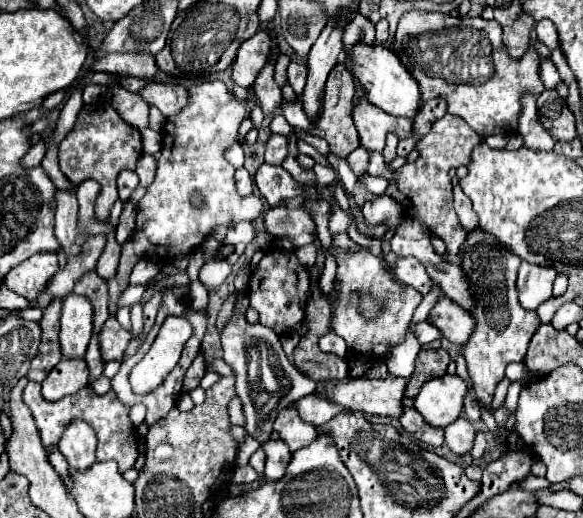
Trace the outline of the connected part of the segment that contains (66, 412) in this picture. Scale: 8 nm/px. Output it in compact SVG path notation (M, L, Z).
M29 383L23 391L23 401L29 405L29 409L33 411L37 429L41 433L43 445L47 449L51 449L51 445L57 447L59 437L63 435L63 429L75 419L79 417L81 421L87 421L99 439L97 445L97 461L107 461L107 459L115 459L119 463L119 473L125 473L127 469L133 467L135 459L137 459L137 437L135 437L135 427L129 421L129 409L117 399L117 395L113 391L105 393L105 395L97 395L91 387L85 387L81 391L77 391L75 395L63 397L59 401L45 401L41 395L41 383Z

